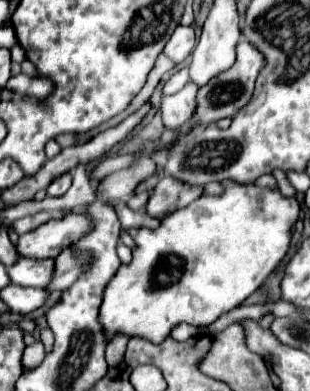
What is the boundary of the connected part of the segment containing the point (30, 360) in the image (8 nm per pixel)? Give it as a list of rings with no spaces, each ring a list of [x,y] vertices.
[[[36,341],[36,343],[32,345],[32,349],[24,351],[24,355],[22,355],[22,371],[34,369],[36,365],[40,365],[40,363],[42,363],[42,359],[44,359],[44,355],[46,355],[44,345],[42,345],[40,341]]]

